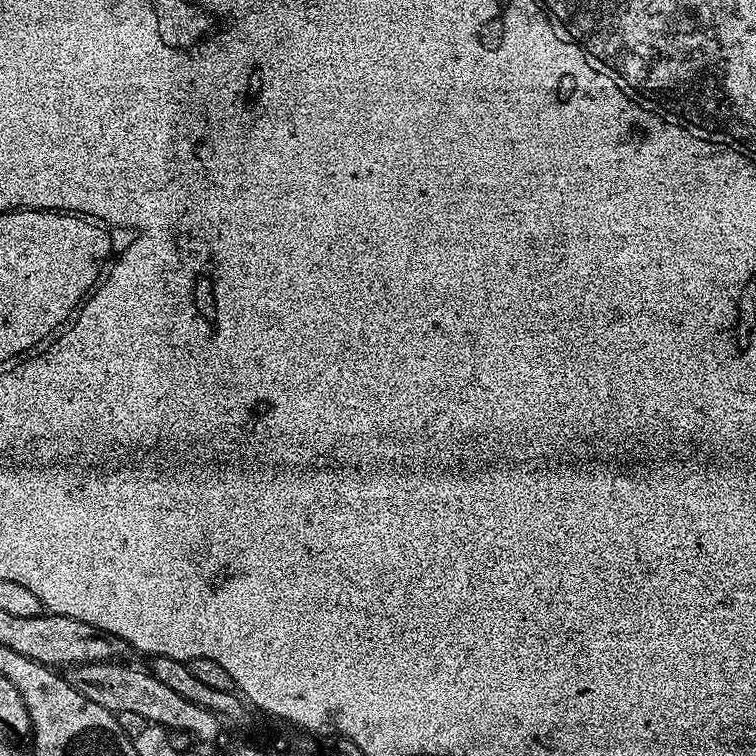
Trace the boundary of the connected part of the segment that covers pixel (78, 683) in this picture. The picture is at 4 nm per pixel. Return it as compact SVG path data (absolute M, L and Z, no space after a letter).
M94 662L93 664L73 664L67 669L66 679L70 682L70 686L74 686L74 690L78 690L78 694L82 694L86 698L90 698L90 702L98 702L98 706L102 706L106 710L117 713L127 710L137 713L142 718L146 718L150 724L160 724L163 728L173 732L185 732L192 736L193 741L204 744L212 744L220 736L221 717L216 716L210 710L206 710L202 706L198 706L194 702L186 702L186 698L182 698L182 694L177 694L175 690L170 690L170 686L158 682L158 678L152 676L151 671L140 668L131 668L128 662Z

